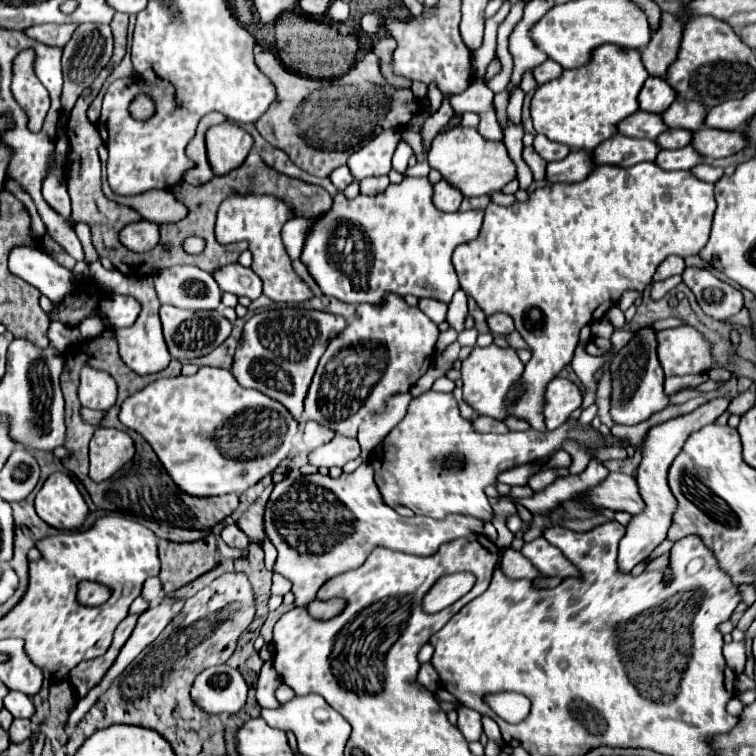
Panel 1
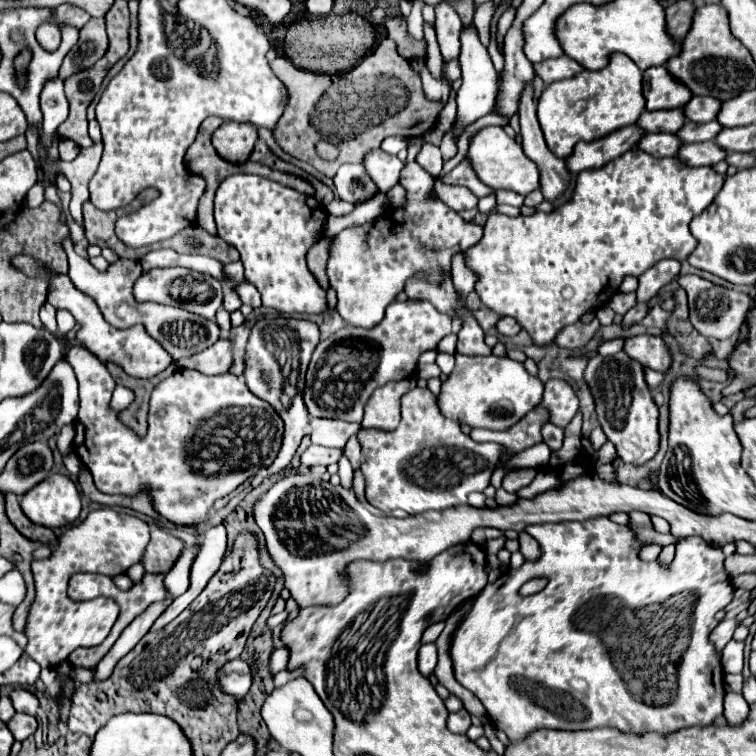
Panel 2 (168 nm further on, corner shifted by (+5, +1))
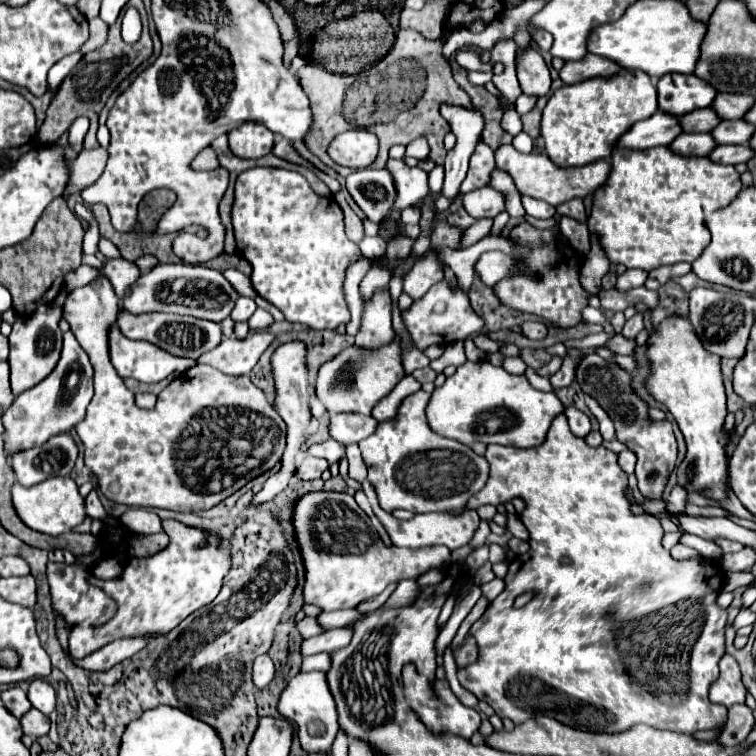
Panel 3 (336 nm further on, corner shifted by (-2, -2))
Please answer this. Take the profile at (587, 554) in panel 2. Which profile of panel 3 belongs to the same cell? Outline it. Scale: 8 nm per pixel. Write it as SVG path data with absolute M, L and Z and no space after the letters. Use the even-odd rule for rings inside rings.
M567 407L565 413L555 417L551 431L547 435L547 441L543 445L533 447L533 449L523 449L523 451L519 451L515 447L503 447L503 445L487 447L487 453L485 453L485 459L489 463L487 485L477 495L473 495L463 509L451 511L451 515L459 515L469 509L477 509L481 505L495 505L497 507L503 501L511 501L515 497L521 497L527 505L523 511L523 523L531 533L531 539L529 539L531 549L525 555L519 555L511 561L509 571L505 575L503 593L487 607L487 611L469 629L469 635L473 635L479 643L479 661L473 665L467 665L463 669L457 669L459 683L467 691L471 691L477 699L487 701L499 717L509 717L515 725L535 717L535 703L539 703L545 715L555 717L557 721L561 721L569 727L583 729L589 733L623 733L637 723L645 723L655 729L669 729L675 733L687 733L687 735L701 731L701 729L713 729L719 723L723 723L727 717L727 709L721 705L713 705L707 697L711 683L719 677L717 663L725 655L723 629L727 623L727 611L717 605L717 595L721 593L725 573L715 563L701 565L701 557L695 557L693 561L675 561L669 555L669 551L661 547L664 530L660 520L657 517L651 517L651 515L633 515L631 513L631 509L629 509L631 503L625 495L627 473L619 467L617 453L613 453L605 447L589 447L585 443L585 439L581 439L589 431L591 431L589 417L575 407ZM521 593L533 593L533 599L527 605L515 609L513 601Z

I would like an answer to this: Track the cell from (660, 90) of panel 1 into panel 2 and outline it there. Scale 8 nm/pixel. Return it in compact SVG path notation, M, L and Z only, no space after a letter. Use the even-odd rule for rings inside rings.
M654 66L644 72L644 98L646 110L670 110L682 108L692 94L664 66Z

